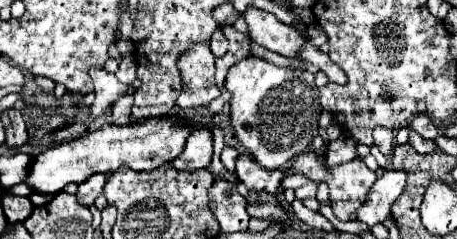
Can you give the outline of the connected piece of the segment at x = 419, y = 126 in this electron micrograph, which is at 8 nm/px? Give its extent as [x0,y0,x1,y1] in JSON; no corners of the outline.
[410,115,438,139]

